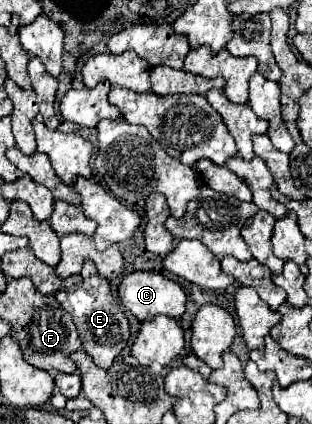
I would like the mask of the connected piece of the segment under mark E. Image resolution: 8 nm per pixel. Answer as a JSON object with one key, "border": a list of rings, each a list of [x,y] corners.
{"border":[[[85,261],[83,269],[81,269],[81,277],[83,281],[79,285],[61,289],[55,293],[57,303],[71,313],[73,323],[77,327],[79,337],[85,343],[85,351],[93,357],[95,365],[107,369],[111,367],[113,359],[127,347],[131,331],[129,331],[129,321],[125,317],[125,313],[119,307],[119,301],[111,295],[111,285],[105,277],[101,277],[97,273],[97,267],[93,261]]]}

